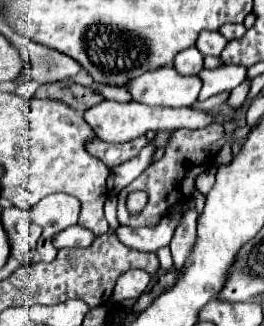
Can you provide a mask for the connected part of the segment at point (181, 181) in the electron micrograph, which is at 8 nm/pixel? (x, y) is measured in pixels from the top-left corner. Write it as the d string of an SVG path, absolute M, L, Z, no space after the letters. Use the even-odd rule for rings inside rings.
M212 123L210 127L196 129L196 131L190 131L190 129L174 131L170 135L166 147L164 147L164 157L160 161L156 161L154 165L150 165L144 173L140 173L130 185L126 185L118 193L118 221L122 225L128 225L128 227L140 227L140 225L156 227L156 223L160 223L162 215L168 209L172 209L180 201L190 199L188 195L192 193L190 189L194 187L194 179L202 171L206 171L210 167L210 161L212 161L210 151L216 145L220 145L220 141L224 141L224 139L226 139L226 133L224 133L224 127L220 123ZM132 191L146 191L148 193L148 205L146 205L146 209L138 217L130 217L128 211L126 211L126 197Z

